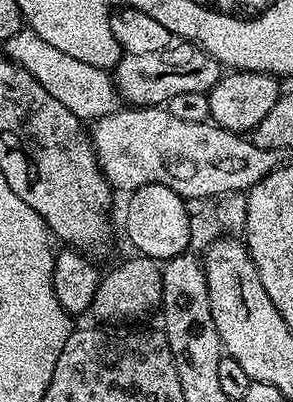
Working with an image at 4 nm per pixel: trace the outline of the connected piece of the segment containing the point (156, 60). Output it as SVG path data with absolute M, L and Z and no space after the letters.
M178 39L175 45L162 45L159 49L142 49L139 53L123 52L118 59L118 64L112 70L114 88L118 90L118 96L130 107L162 107L165 106L172 95L180 95L187 91L200 91L209 94L212 87L224 75L224 66L219 63L208 51L204 51L200 45L193 41Z

